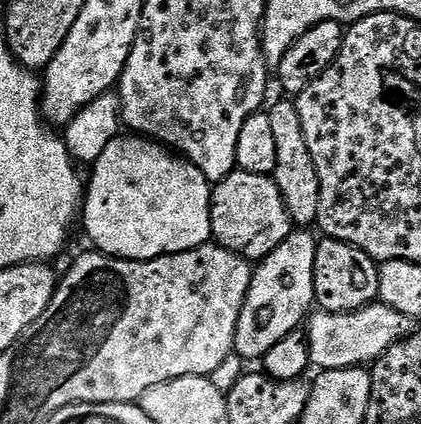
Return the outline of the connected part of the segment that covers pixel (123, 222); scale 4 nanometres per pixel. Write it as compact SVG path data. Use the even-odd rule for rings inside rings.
M130 132L123 133L110 141L108 148L104 148L104 152L100 152L98 159L92 163L91 170L94 171L90 174L90 182L88 178L88 189L84 194L84 222L86 218L86 234L94 241L93 249L95 251L109 254L111 258L127 258L133 262L147 262L153 258L163 258L166 254L188 252L189 250L196 249L198 246L205 246L211 241L210 196L212 193L212 183L202 175L200 168L196 168L191 162L187 162L185 158L177 153L171 152L161 142L135 136Z

